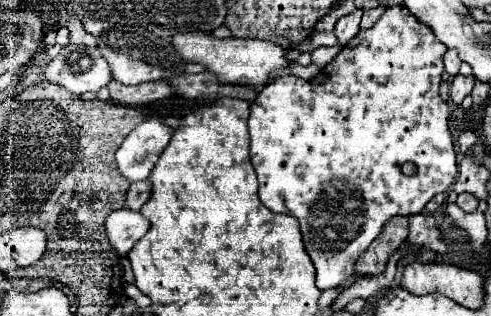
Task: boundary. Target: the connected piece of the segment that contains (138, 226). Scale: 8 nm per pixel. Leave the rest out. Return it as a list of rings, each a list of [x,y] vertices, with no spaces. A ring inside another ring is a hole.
[[[130,208],[114,210],[106,220],[108,240],[122,258],[148,232],[148,228],[150,228],[150,222],[140,212],[134,212]]]

